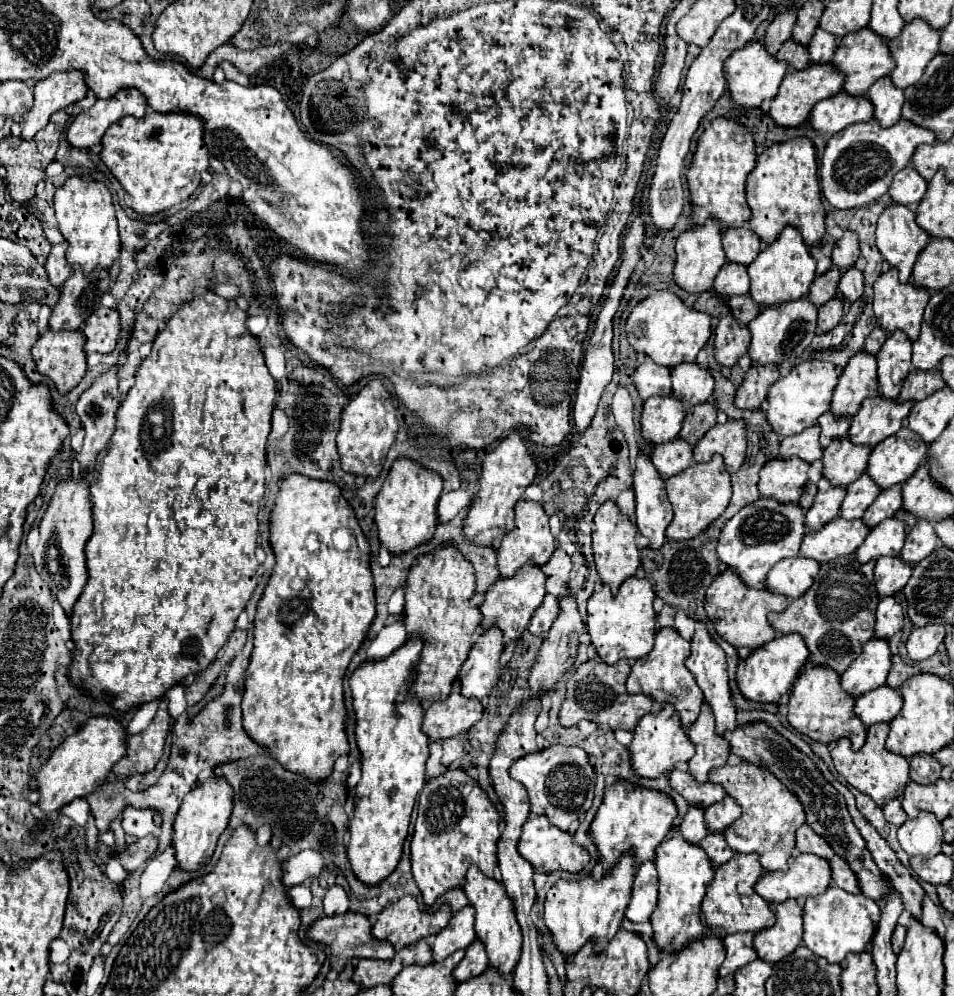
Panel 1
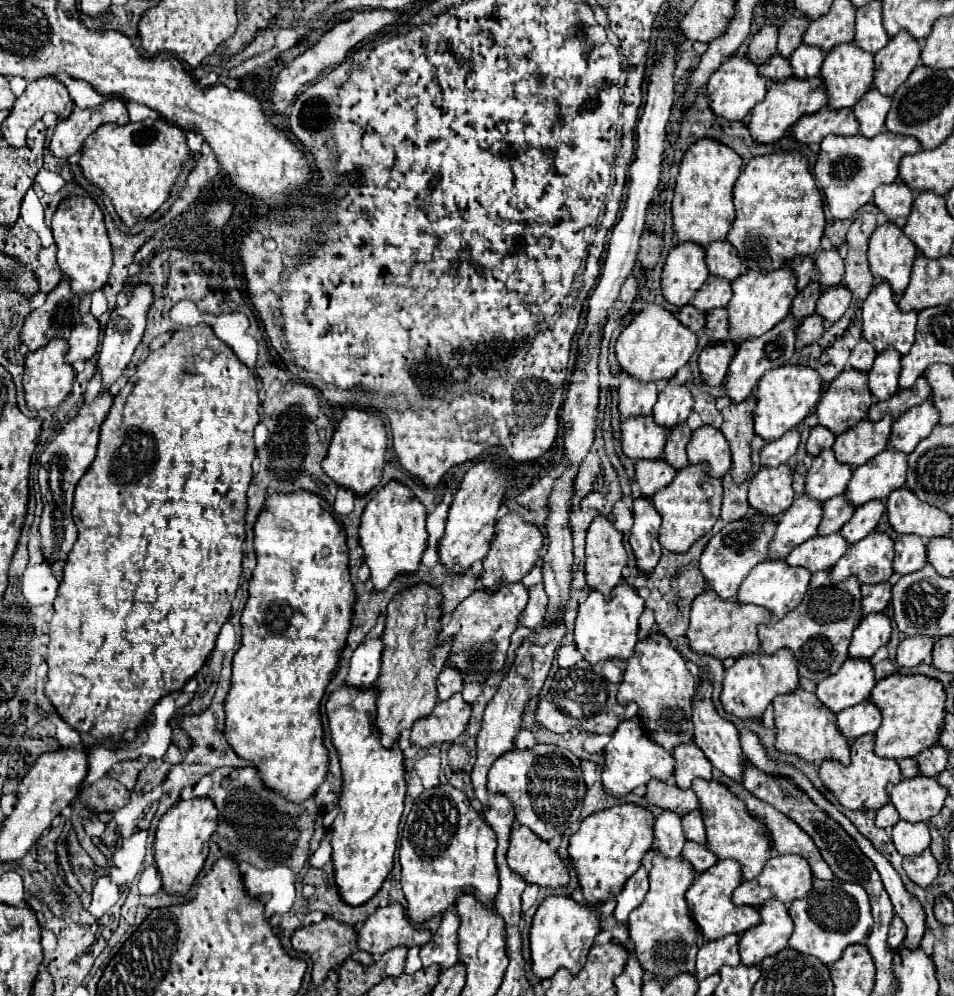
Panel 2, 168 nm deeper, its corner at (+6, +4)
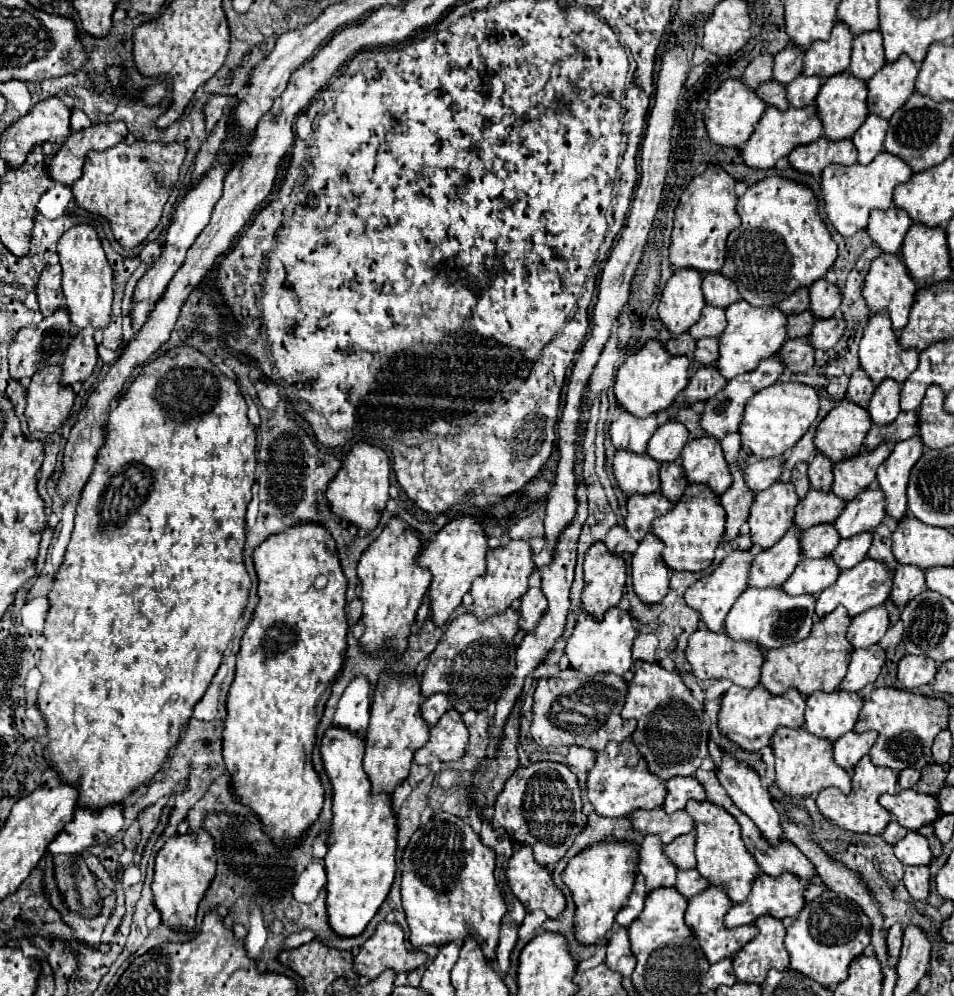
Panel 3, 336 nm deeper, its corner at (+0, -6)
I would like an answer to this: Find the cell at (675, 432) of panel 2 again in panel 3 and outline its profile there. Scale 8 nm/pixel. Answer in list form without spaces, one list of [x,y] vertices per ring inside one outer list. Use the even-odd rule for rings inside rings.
[[[662,463],[660,465],[660,493],[670,499],[670,503],[678,503],[686,489],[686,479],[680,463]]]

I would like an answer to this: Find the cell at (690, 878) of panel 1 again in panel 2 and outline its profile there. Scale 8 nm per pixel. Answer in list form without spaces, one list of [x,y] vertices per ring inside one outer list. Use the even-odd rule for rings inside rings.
[[[652,853],[652,869],[650,869],[650,891],[646,893],[644,903],[630,913],[628,929],[630,939],[634,943],[634,951],[644,971],[650,971],[654,979],[670,979],[682,971],[694,973],[696,953],[704,945],[704,937],[690,917],[690,909],[686,903],[686,891],[696,879],[692,873],[692,865],[684,861],[684,857],[664,857],[662,853]]]

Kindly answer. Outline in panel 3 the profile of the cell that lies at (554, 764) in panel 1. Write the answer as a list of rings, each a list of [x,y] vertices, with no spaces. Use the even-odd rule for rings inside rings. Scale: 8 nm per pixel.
[[[538,761],[530,767],[518,767],[506,781],[502,793],[494,803],[492,827],[502,827],[516,843],[534,849],[534,861],[542,867],[558,863],[580,833],[576,817],[582,811],[582,789],[576,775],[562,763]]]

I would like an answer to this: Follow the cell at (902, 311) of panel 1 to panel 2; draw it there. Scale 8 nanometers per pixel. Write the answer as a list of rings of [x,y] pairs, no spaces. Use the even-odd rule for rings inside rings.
[[[880,283],[876,285],[862,305],[862,323],[864,337],[876,347],[876,351],[884,351],[884,347],[894,345],[902,355],[906,355],[914,343],[916,333],[916,311],[904,313],[892,289]]]

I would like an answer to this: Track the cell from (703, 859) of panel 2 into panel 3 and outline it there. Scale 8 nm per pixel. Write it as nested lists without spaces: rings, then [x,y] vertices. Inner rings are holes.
[[[696,869],[690,871],[678,871],[678,879],[676,879],[676,891],[680,895],[684,895],[686,899],[702,893],[708,887],[708,881],[700,877],[700,873]]]

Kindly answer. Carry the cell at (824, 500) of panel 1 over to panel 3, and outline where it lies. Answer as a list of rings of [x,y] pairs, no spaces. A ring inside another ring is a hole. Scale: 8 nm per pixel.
[[[792,527],[772,549],[760,551],[754,557],[748,575],[748,587],[780,587],[800,559],[800,539],[796,535],[796,527]]]

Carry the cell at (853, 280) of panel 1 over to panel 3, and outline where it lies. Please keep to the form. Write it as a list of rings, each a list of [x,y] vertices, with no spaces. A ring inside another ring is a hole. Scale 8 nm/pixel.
[[[834,317],[830,319],[816,319],[812,331],[810,331],[810,345],[816,349],[816,351],[828,351],[832,349],[838,339],[842,337],[844,333],[844,319],[836,321]]]

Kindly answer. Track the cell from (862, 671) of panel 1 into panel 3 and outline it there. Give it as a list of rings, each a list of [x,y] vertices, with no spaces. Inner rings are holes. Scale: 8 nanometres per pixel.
[[[814,693],[806,699],[806,723],[804,729],[828,741],[840,739],[854,729],[860,715],[862,699],[858,693]]]

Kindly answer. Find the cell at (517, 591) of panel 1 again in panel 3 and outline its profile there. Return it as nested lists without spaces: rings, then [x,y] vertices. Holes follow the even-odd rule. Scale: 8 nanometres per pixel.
[[[506,609],[482,623],[478,623],[472,613],[452,619],[438,647],[430,653],[420,683],[422,697],[428,699],[434,693],[444,693],[450,707],[458,713],[466,713],[468,709],[484,711],[490,703],[496,703],[514,673],[514,635],[518,631],[518,617],[518,611]]]

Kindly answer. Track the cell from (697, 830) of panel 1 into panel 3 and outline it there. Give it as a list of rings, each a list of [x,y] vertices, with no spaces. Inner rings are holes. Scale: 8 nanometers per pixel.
[[[646,835],[640,845],[638,873],[644,875],[646,893],[650,893],[658,887],[672,887],[674,885],[676,867],[666,859],[662,849],[664,849],[664,845],[654,835]]]

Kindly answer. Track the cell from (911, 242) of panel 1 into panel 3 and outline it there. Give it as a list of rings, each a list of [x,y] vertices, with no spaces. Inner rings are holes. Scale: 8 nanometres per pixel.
[[[882,253],[870,265],[870,271],[868,271],[864,287],[862,287],[862,297],[864,297],[872,315],[886,313],[892,319],[892,329],[900,331],[908,323],[908,313],[910,313],[910,307],[914,303],[914,291],[916,291],[916,283],[908,275],[902,259],[898,255]]]

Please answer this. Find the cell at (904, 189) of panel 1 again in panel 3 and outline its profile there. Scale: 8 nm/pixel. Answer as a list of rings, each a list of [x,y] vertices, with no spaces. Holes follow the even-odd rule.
[[[890,207],[886,211],[872,211],[866,231],[872,243],[878,245],[884,253],[898,255],[910,225],[912,221],[906,217],[906,211]]]

